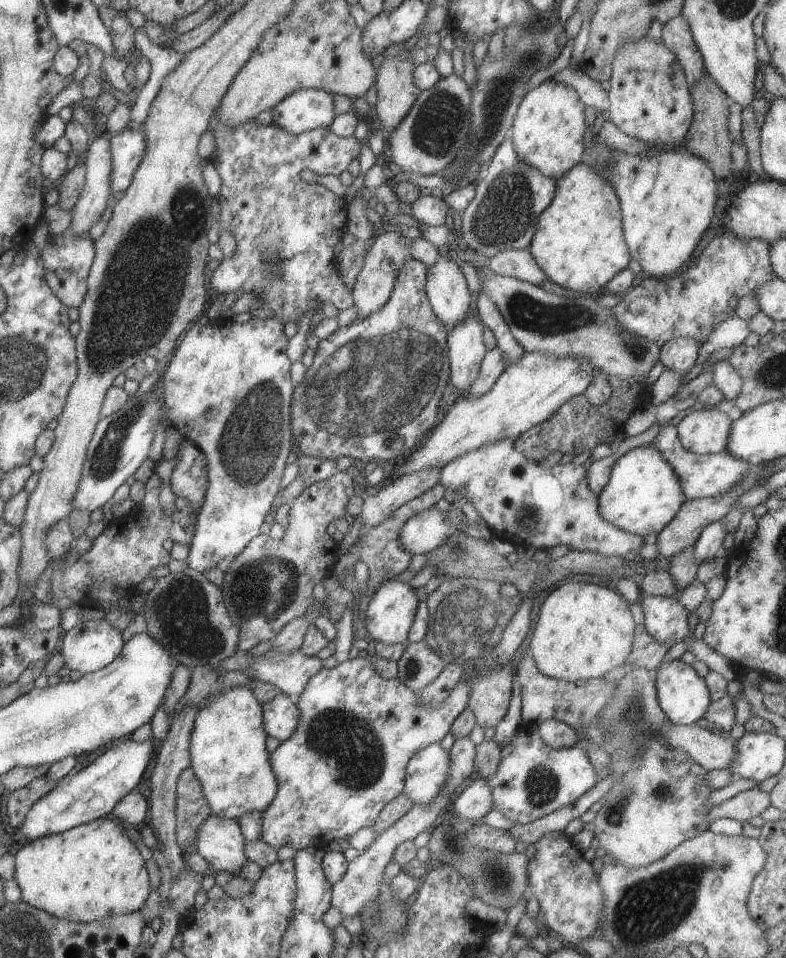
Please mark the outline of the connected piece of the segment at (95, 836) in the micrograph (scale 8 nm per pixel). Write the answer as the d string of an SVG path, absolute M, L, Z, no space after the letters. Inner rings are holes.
M108 816L31 842L16 842L13 849L13 879L21 890L20 901L56 918L76 922L92 922L139 911L151 891L149 878L144 866L145 860L142 859L134 842L127 838L122 825Z

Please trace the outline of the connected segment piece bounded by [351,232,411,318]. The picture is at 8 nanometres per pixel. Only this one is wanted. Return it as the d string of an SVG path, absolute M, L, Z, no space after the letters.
M383 232L379 234L373 244L369 246L369 250L365 254L361 272L356 278L355 284L351 291L353 306L357 309L356 318L365 318L371 312L379 310L385 302L389 299L393 286L395 285L395 276L399 272L399 268L405 264L408 257L410 257L410 244L411 241L403 238L397 232Z

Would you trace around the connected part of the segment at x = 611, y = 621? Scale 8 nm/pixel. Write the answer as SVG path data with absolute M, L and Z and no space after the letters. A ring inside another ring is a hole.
M568 582L549 592L543 600L537 616L537 624L533 628L529 649L533 663L544 676L567 682L581 682L581 680L597 680L615 669L623 666L633 644L635 622L629 611L626 600L611 587L597 584L583 584Z

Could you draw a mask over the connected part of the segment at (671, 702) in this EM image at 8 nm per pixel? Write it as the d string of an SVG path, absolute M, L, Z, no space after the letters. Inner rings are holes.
M680 659L671 660L661 664L652 675L658 706L668 721L675 725L692 725L704 717L707 706L711 704L711 698L704 678L697 676L690 665L684 664Z

